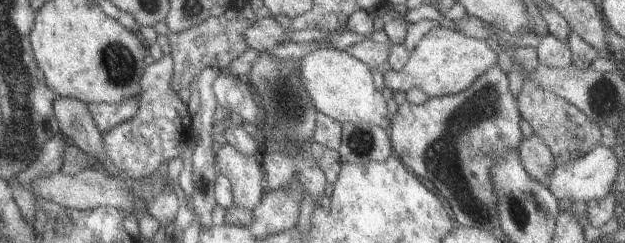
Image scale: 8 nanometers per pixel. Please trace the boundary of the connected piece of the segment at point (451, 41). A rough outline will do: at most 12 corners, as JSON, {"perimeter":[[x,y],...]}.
{"perimeter":[[442,26],[428,31],[400,71],[393,93],[428,98],[466,89],[496,65],[484,40]]}

